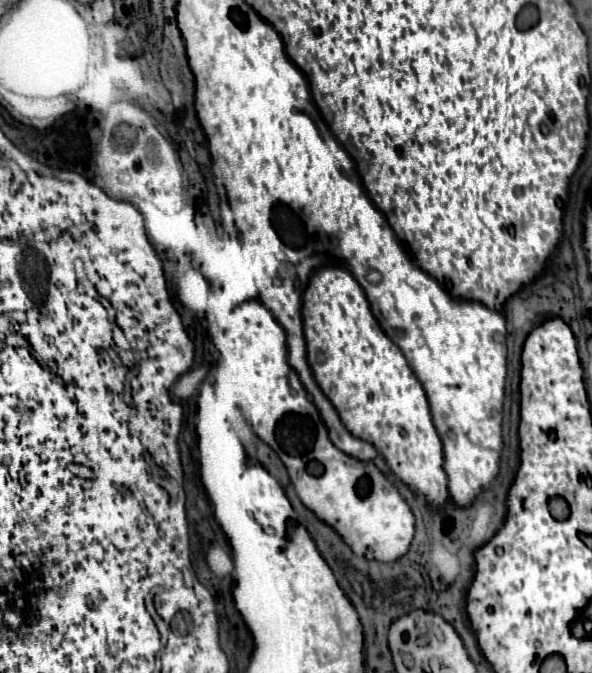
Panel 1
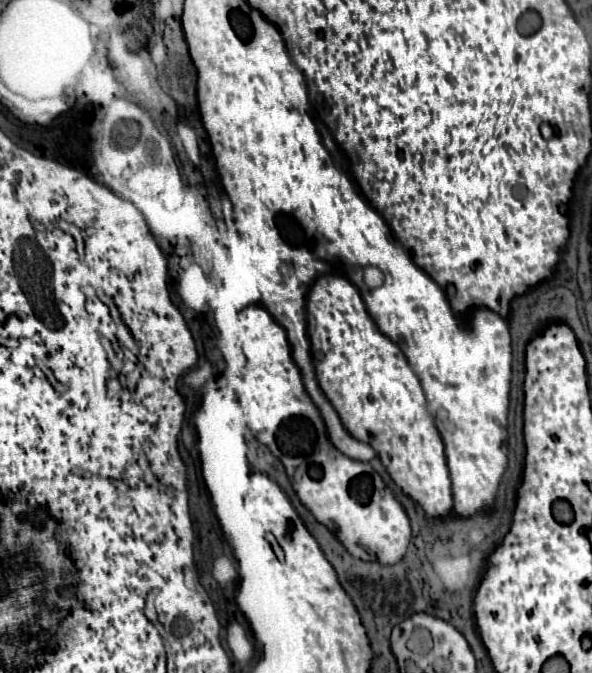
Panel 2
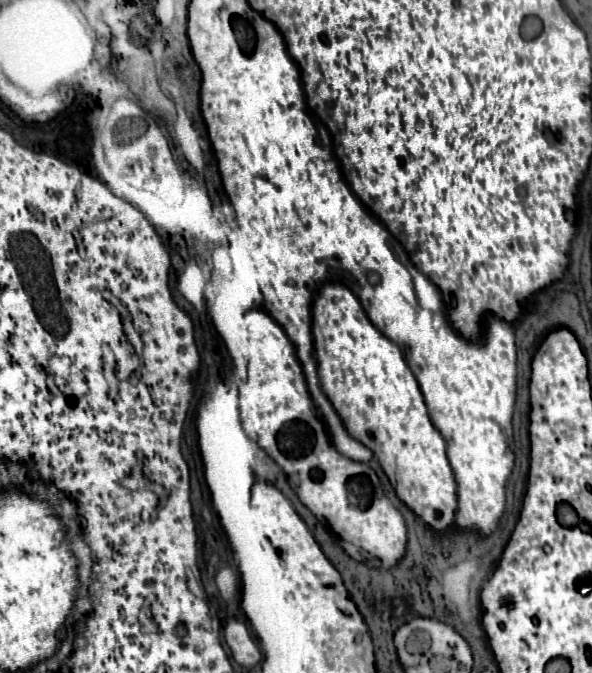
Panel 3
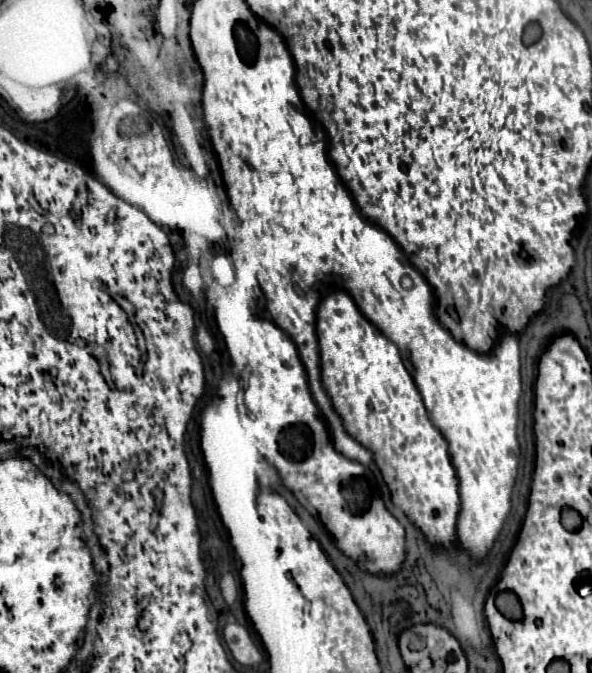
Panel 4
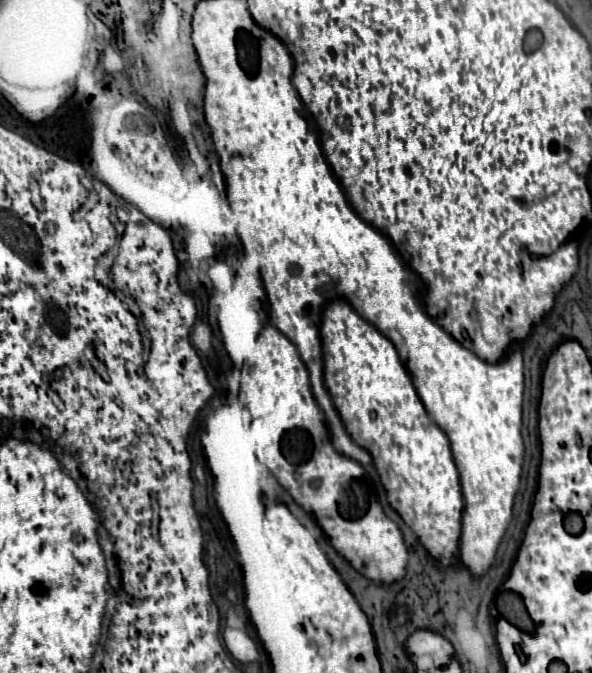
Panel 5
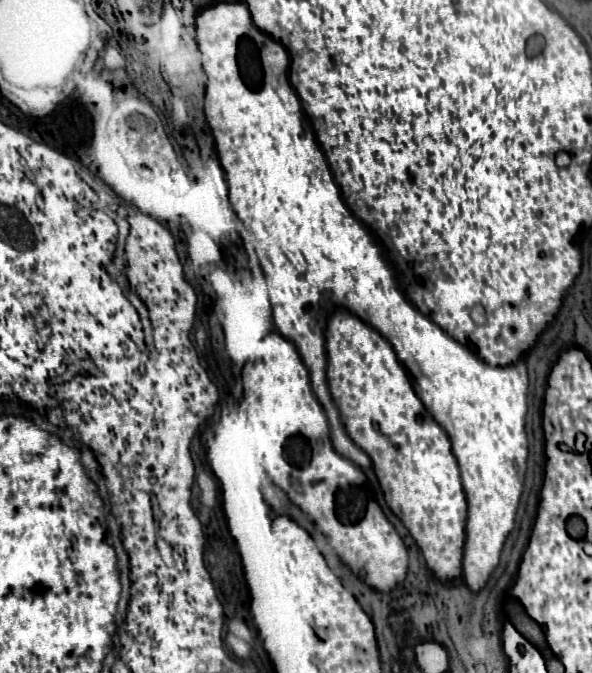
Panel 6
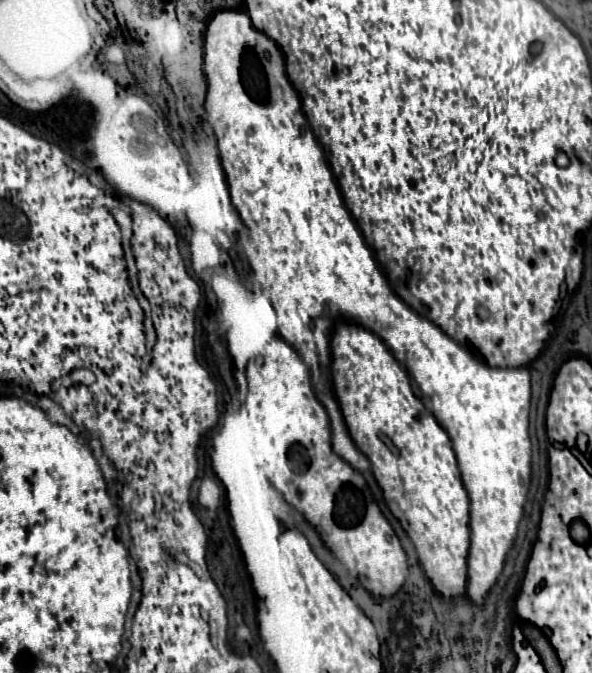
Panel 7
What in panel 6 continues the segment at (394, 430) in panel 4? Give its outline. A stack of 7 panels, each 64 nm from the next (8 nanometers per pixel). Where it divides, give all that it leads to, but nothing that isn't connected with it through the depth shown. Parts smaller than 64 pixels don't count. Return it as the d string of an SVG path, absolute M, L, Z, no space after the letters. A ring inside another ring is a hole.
M338 308L328 320L324 336L328 386L348 436L372 458L380 486L386 490L388 508L410 530L428 568L440 580L456 580L462 572L468 504L446 432L416 396L408 372L380 332Z

